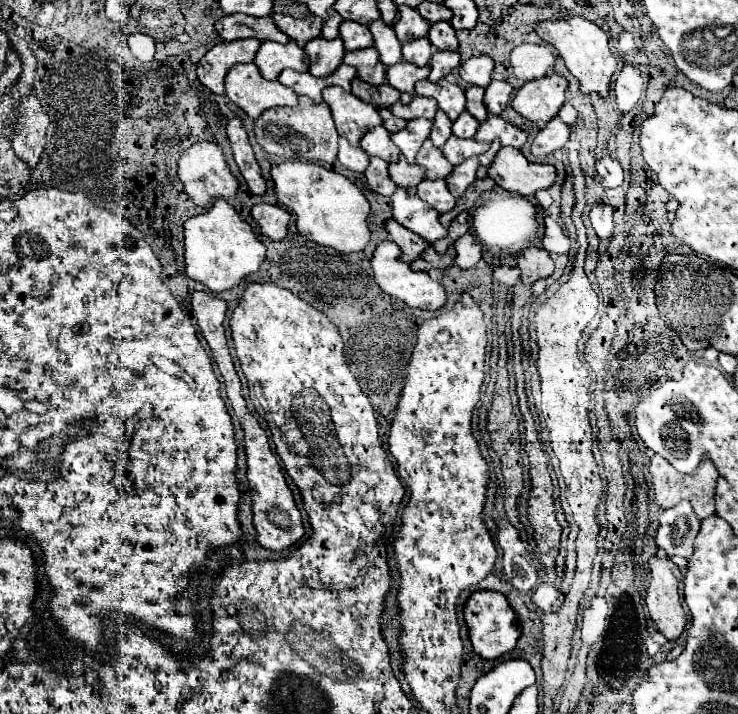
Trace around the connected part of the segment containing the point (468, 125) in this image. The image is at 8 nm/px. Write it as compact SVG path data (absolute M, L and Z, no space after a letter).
M462 112L452 124L452 134L458 138L474 138L478 126L480 126L480 122L472 114Z

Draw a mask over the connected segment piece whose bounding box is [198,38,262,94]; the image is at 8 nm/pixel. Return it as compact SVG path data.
M256 38L216 44L198 62L198 80L214 94L224 94L224 76L230 66L240 62L252 62L260 44L262 42Z

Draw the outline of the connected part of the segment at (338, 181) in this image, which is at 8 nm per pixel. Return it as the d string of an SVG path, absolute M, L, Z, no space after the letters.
M284 162L272 168L272 178L278 202L296 212L296 226L302 236L346 254L360 252L368 246L370 202L346 176L312 162Z

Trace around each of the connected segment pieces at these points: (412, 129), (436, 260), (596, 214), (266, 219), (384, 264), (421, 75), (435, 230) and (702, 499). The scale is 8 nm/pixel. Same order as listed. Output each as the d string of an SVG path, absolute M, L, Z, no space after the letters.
M424 118L410 120L404 130L392 134L392 142L400 148L400 152L406 156L408 162L414 162L414 156L420 150L422 142L430 136L430 130L432 130L430 120L424 120Z
M432 246L420 256L424 262L428 262L432 268L440 268L440 270L446 270L454 264L454 258L456 258L456 250L450 246L444 254L438 254Z
M596 204L590 212L590 222L598 234L600 240L608 240L614 232L614 224L612 224L612 210L606 208L604 204Z
M256 204L252 208L252 218L258 222L262 236L270 240L282 240L288 234L288 210L274 204Z
M380 242L376 252L374 252L374 258L372 258L372 268L374 268L374 278L378 282L378 286L394 296L394 298L400 298L402 302L406 302L408 306L412 308L420 308L420 310L440 310L444 304L446 304L446 290L440 282L434 282L428 272L414 272L406 262L400 260L402 256L402 250L400 246L396 246L394 242Z
M398 62L394 66L388 68L386 76L388 82L400 92L400 94L408 94L414 96L414 84L418 80L426 80L430 74L430 66L412 66L408 62Z
M396 188L396 192L392 194L392 208L394 220L398 224L408 226L408 230L414 230L430 244L448 234L448 230L440 224L440 214L422 198L408 196L404 188Z
M652 456L650 474L652 474L652 484L654 484L654 500L662 508L672 508L680 500L690 500L690 504L694 506L694 512L696 512L698 518L708 518L708 516L714 514L714 490L716 490L718 470L716 470L716 466L712 464L710 458L704 456L702 462L698 464L698 468L692 474L682 474L670 462L666 462L666 458Z

